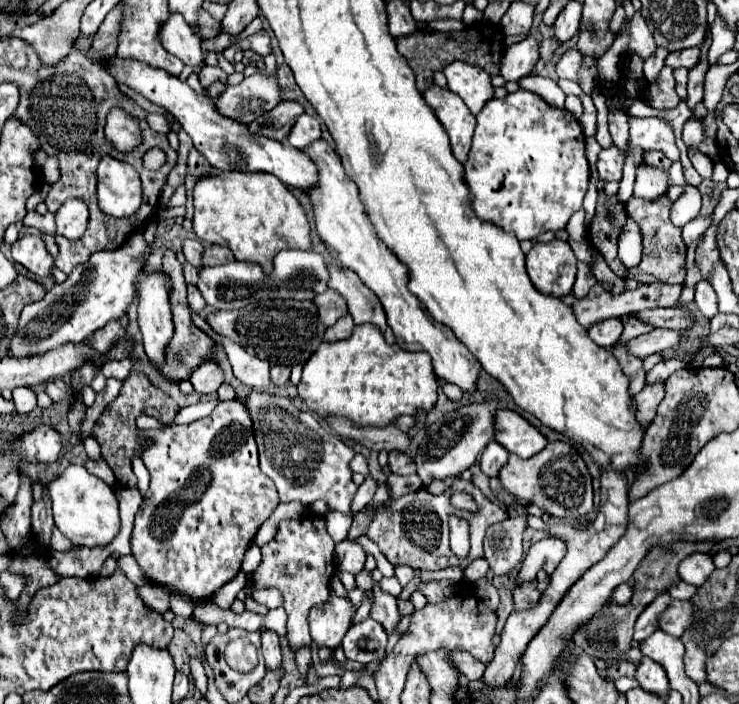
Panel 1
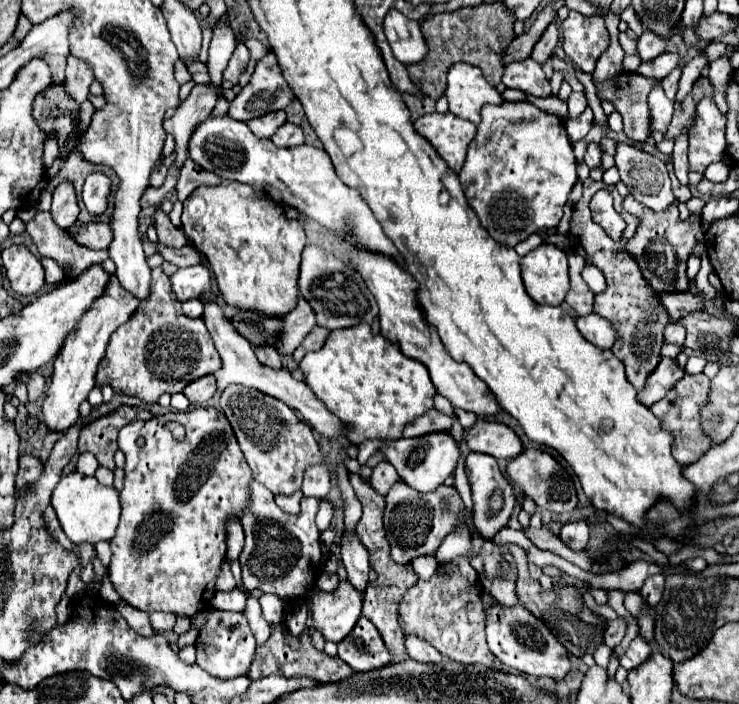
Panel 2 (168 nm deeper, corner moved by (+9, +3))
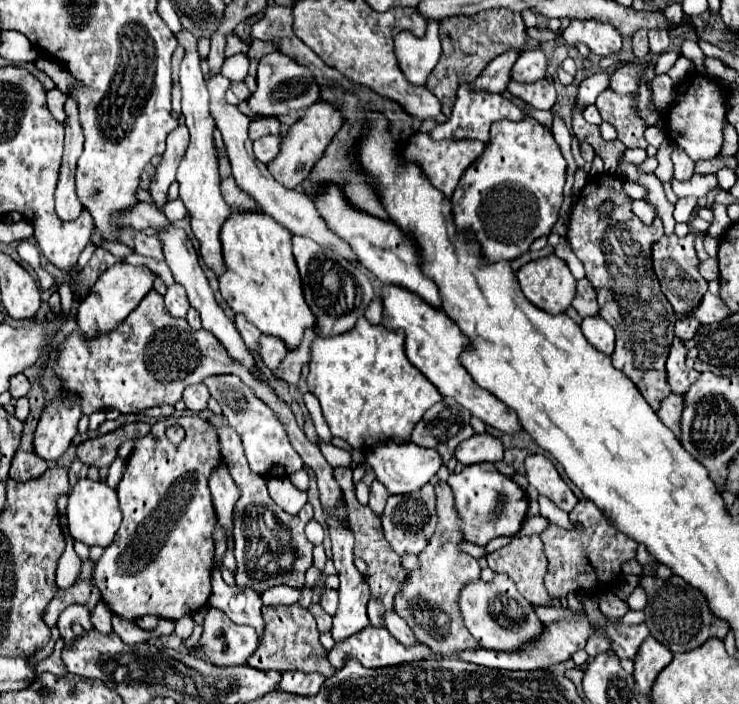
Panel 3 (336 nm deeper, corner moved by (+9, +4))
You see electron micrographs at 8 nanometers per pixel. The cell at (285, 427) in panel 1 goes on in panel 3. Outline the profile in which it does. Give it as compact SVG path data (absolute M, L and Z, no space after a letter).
M213 375L203 379L203 385L209 389L209 395L221 405L229 425L239 433L245 447L245 457L253 473L261 477L287 477L303 469L303 461L299 459L299 455L295 455L295 449L291 447L283 425L275 419L273 411L263 405L263 401L255 399L255 395L251 395L251 391L243 387L243 381L237 375Z

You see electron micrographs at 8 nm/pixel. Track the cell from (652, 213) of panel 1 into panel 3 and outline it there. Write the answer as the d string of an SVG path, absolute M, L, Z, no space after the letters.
M689 233L687 237L663 237L659 243L655 243L653 247L653 267L655 267L655 275L659 277L659 283L663 287L663 293L667 295L667 301L673 305L675 313L679 317L689 315L691 311L695 311L703 299L703 295L707 293L707 281L701 277L697 265L697 253L695 253L695 237Z

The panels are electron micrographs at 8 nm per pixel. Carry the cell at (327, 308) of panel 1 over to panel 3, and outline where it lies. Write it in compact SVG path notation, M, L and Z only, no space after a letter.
M261 335L257 355L259 355L261 363L273 371L275 367L279 367L281 359L287 355L287 347L283 347L283 343L279 343L277 339L269 339L267 335Z

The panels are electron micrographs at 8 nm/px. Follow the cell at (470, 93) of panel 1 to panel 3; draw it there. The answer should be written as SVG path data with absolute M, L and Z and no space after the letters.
M469 85L459 87L459 95L455 101L455 109L453 115L449 117L447 123L443 123L443 127L435 127L429 131L429 137L435 141L461 141L461 139L477 139L483 143L489 143L489 129L495 121L523 121L523 113L519 107L515 107L509 99L501 97L501 95L483 95L483 93L475 93L471 91Z

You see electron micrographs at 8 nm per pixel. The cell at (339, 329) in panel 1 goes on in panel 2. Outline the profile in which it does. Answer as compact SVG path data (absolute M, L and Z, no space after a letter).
M315 326L315 328L307 334L307 338L299 344L299 348L295 348L295 352L293 352L295 362L299 362L303 354L307 354L307 352L311 352L311 350L319 350L319 348L323 346L323 342L327 340L327 336L329 336L327 328L323 328L323 326Z

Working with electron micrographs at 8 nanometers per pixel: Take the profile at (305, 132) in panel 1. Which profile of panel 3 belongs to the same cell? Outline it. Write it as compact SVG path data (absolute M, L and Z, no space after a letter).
M273 135L273 137L263 137L257 139L253 143L253 153L261 163L269 163L271 159L275 159L275 155L279 153L279 143L281 143L281 135Z

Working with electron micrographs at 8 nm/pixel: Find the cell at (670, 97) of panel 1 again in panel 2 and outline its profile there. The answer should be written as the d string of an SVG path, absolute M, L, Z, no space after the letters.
M621 72L619 78L607 80L599 86L601 100L611 100L615 110L623 116L625 134L637 142L643 142L649 132L649 106L647 94L653 86L659 86L659 78L647 78L641 74Z

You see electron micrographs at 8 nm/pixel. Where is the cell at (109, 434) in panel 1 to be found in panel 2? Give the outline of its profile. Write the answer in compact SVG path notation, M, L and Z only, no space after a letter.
M119 406L115 412L99 416L97 420L89 422L87 426L81 428L79 436L79 452L91 452L99 460L101 466L115 470L113 454L117 452L117 432L125 424L137 418L153 418L149 410L141 410L135 406Z

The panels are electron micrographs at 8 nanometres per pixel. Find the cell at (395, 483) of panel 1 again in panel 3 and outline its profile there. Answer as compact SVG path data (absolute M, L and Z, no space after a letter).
M335 467L333 469L335 481L339 483L345 501L347 501L347 509L351 515L351 531L355 535L355 555L361 557L367 563L367 585L371 589L371 599L369 599L369 621L371 625L381 627L381 615L383 611L393 611L393 599L395 593L399 591L399 587L403 585L403 579L407 575L407 571L401 567L399 555L395 555L395 551L391 551L391 545L385 541L383 537L383 529L381 529L381 519L375 519L375 513L369 511L369 507L363 507L353 491L353 479L351 479L351 467Z

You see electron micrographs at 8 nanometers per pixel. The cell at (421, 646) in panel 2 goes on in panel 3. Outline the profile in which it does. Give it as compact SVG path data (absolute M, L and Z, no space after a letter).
M389 611L383 615L383 627L405 647L415 645L415 641L417 641L415 635L411 635L407 623L403 623L403 619L399 619L399 615L395 615L395 611Z

